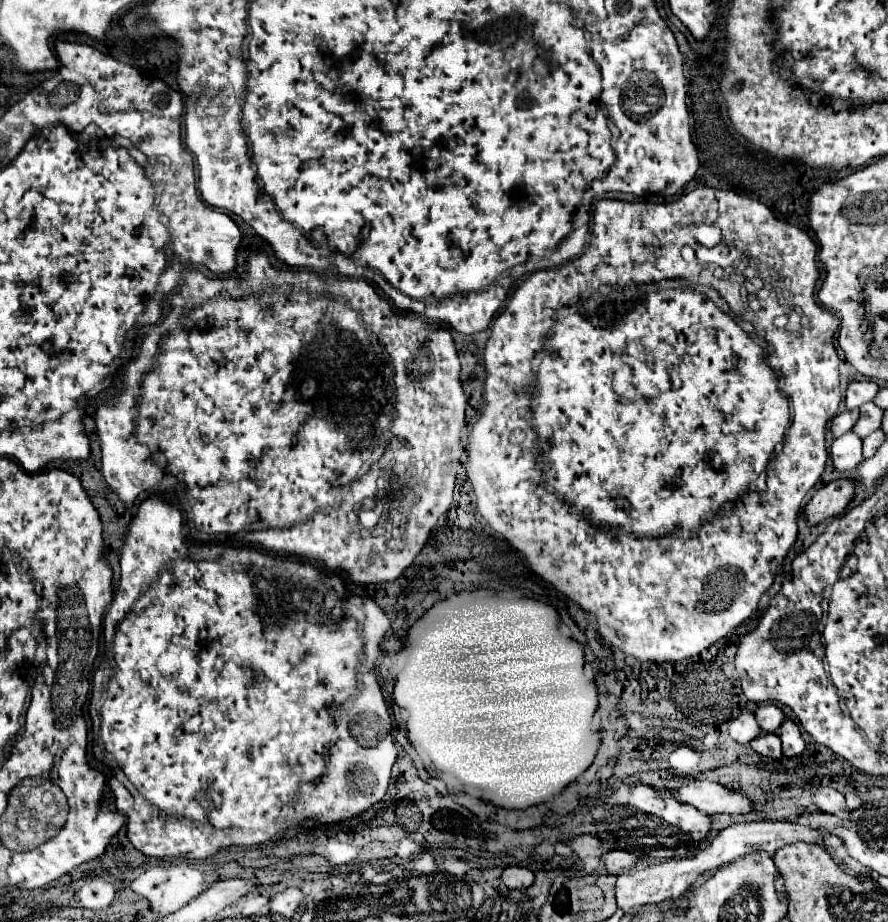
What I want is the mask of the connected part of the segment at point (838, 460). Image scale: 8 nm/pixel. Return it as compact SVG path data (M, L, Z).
M844 433L840 439L834 439L832 449L830 449L830 457L832 457L832 465L838 471L852 471L860 461L864 461L862 457L862 439L856 433Z

